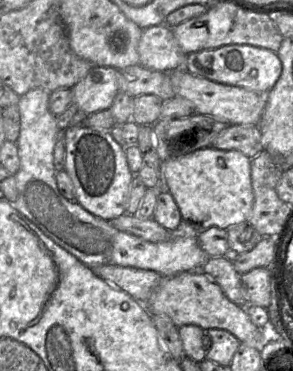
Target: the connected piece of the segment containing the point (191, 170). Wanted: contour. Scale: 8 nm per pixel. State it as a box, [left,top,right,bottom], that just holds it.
[161,147,254,230]

